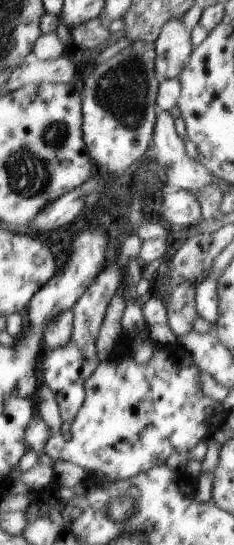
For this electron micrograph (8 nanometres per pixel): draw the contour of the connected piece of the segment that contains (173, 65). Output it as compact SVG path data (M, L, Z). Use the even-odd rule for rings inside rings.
M171 18L163 24L154 44L156 73L166 79L177 79L192 53L191 32L182 20Z

